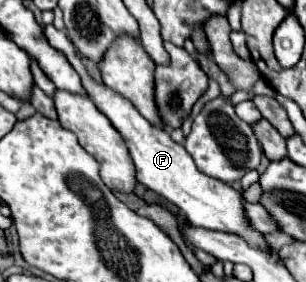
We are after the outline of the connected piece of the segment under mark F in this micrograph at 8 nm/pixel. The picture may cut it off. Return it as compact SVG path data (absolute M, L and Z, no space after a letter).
M47 25L45 27L45 37L51 43L51 47L61 49L65 53L69 63L81 75L83 87L89 93L89 97L93 99L93 103L99 107L99 111L103 111L109 117L113 127L123 135L129 151L131 151L131 159L133 159L133 163L137 167L139 183L143 183L147 189L161 195L165 201L173 203L189 219L191 225L205 227L205 229L211 229L211 231L235 233L241 239L245 239L247 243L251 243L251 247L261 249L261 251L269 251L269 253L279 257L279 253L267 243L265 235L261 231L253 229L253 225L251 225L251 221L249 221L249 217L245 213L245 207L243 207L243 193L241 191L233 189L231 185L227 185L227 183L223 183L219 179L203 175L195 167L195 161L191 159L187 149L181 143L175 143L165 129L153 127L143 115L139 115L139 111L135 111L135 107L131 103L127 103L127 99L123 99L115 91L107 89L105 85L97 85L89 77L89 73L87 73L85 65L81 63L81 59L77 57L75 47L69 41L69 37L65 35L65 31L59 31L53 25Z

